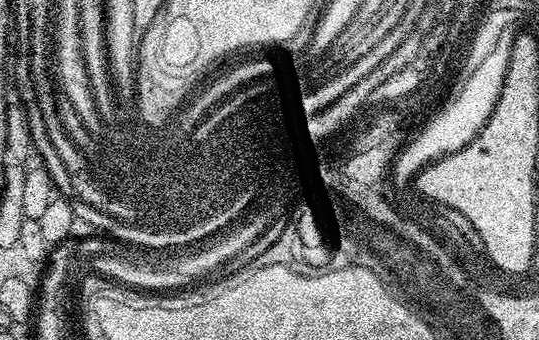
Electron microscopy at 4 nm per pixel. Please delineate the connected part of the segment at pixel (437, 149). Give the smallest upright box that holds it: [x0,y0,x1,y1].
[393,31,515,185]

